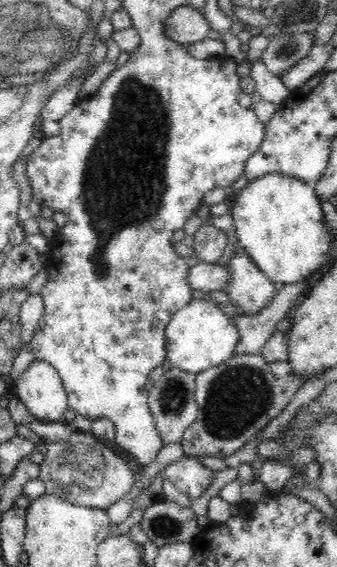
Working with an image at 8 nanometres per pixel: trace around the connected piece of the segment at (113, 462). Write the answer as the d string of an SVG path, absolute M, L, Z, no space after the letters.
M74 430L66 441L48 443L44 455L39 479L44 481L46 492L66 499L74 506L107 511L114 503L127 497L138 480L136 468L132 470L130 463L90 432Z

